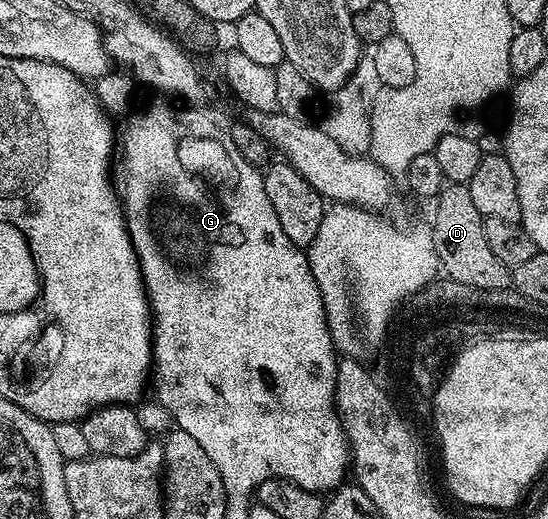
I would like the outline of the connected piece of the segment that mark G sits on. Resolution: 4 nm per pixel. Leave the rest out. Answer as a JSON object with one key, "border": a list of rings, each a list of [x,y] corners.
{"border":[[[159,99],[163,101],[155,101],[148,107],[144,113],[135,113],[127,121],[123,133],[121,129],[121,145],[123,141],[123,158],[118,158],[117,164],[113,169],[113,181],[117,186],[118,196],[121,198],[121,208],[123,211],[123,219],[127,223],[127,233],[131,237],[131,246],[135,248],[135,253],[139,256],[139,269],[143,273],[143,285],[148,291],[149,300],[151,302],[151,311],[153,314],[153,385],[155,381],[155,397],[161,404],[167,408],[167,413],[176,422],[174,423],[178,429],[185,431],[186,434],[197,439],[197,444],[205,451],[209,459],[212,460],[213,466],[217,469],[217,474],[221,477],[224,485],[251,485],[258,490],[261,483],[265,483],[265,479],[273,479],[279,477],[283,481],[291,481],[297,487],[301,487],[305,491],[313,491],[320,495],[330,494],[344,484],[345,478],[349,473],[349,446],[347,437],[343,434],[343,422],[339,419],[339,411],[335,408],[335,380],[337,379],[337,349],[331,340],[331,333],[327,330],[327,316],[325,315],[325,307],[320,302],[321,291],[317,287],[317,279],[311,278],[311,268],[307,262],[306,252],[300,246],[293,244],[289,239],[289,235],[285,235],[285,231],[281,231],[281,223],[277,219],[277,214],[273,211],[273,203],[269,203],[269,195],[265,195],[263,190],[263,175],[256,166],[246,161],[245,156],[237,151],[237,147],[233,145],[231,139],[215,121],[211,121],[211,117],[199,107],[184,107],[179,103],[172,103],[167,99]]]}

